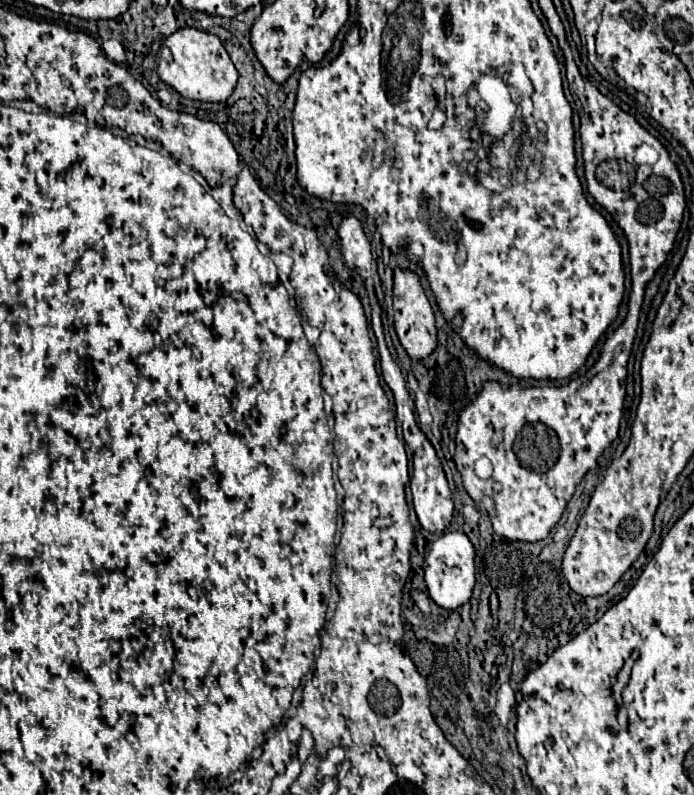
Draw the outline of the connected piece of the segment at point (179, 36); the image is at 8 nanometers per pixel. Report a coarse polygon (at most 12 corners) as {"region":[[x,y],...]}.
{"region":[[218,36],[164,40],[158,76],[184,98],[224,102],[238,72]]}

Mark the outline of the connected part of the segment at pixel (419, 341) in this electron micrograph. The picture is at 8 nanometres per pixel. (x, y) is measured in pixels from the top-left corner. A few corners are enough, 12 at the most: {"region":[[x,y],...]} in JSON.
{"region":[[394,270],[394,328],[412,360],[436,349],[434,311],[412,270]]}

